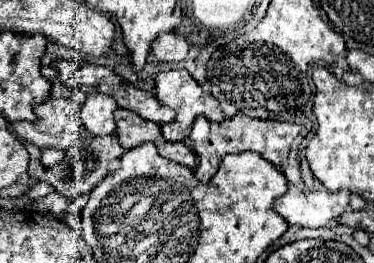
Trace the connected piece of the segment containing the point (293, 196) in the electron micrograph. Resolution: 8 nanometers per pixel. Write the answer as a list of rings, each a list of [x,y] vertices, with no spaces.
[[[326,187],[314,191],[288,191],[274,201],[274,209],[290,225],[324,227],[348,209],[350,195],[348,189],[332,193]]]

